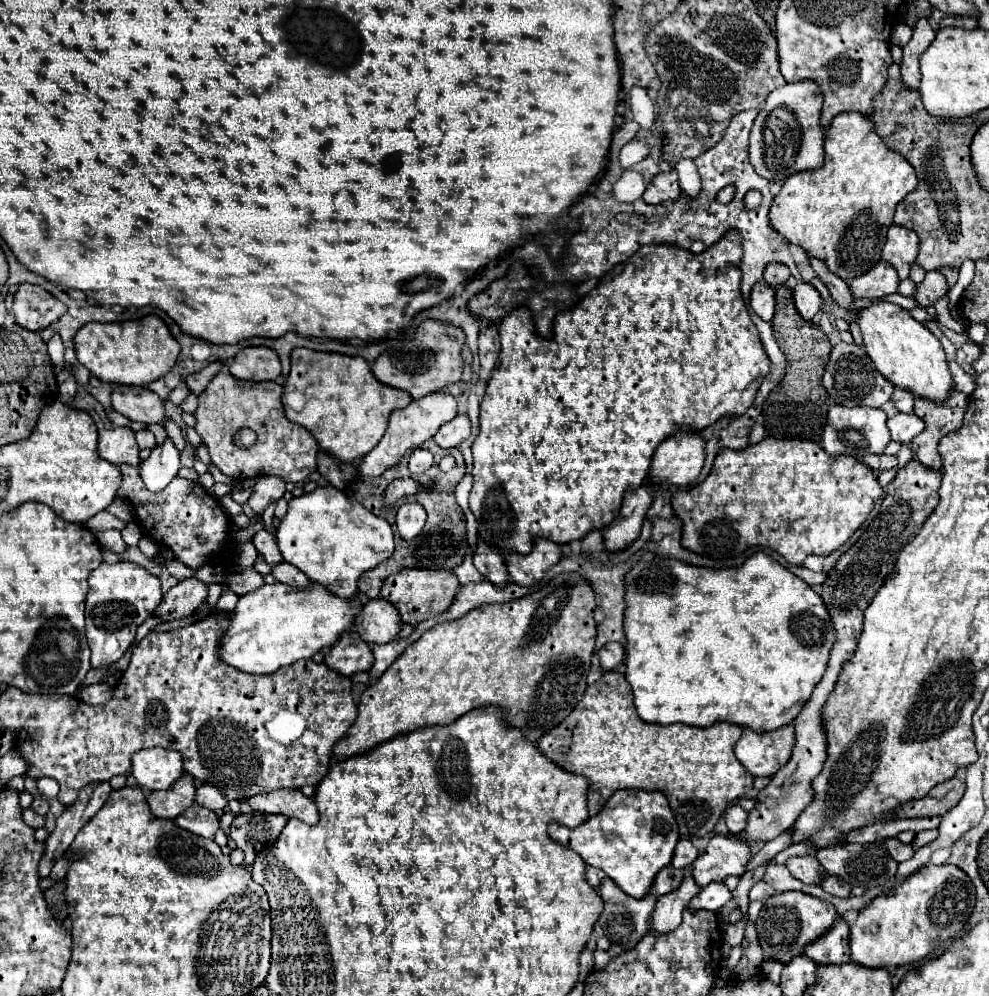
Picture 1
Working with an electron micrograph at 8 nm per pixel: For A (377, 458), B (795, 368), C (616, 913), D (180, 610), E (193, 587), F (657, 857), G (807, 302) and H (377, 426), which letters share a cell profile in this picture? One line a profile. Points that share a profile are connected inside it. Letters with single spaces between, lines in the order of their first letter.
A
B
C
D E
F
G
H

